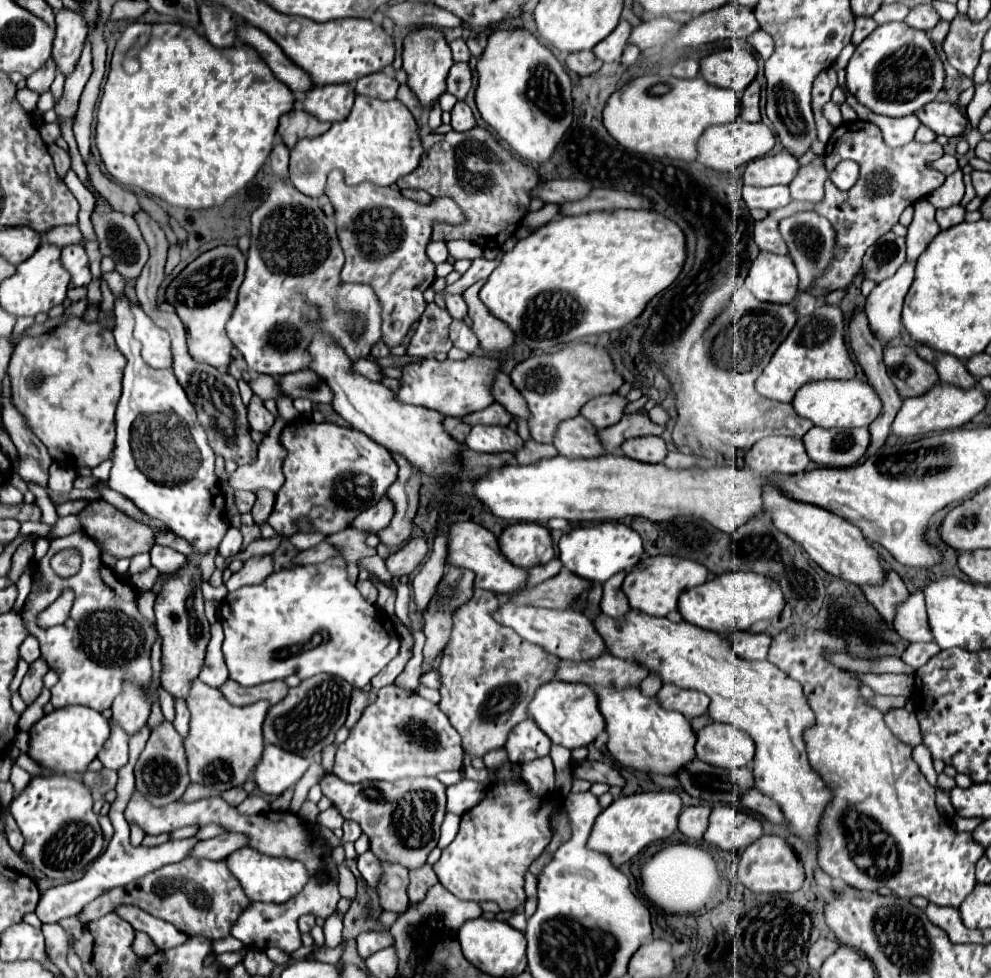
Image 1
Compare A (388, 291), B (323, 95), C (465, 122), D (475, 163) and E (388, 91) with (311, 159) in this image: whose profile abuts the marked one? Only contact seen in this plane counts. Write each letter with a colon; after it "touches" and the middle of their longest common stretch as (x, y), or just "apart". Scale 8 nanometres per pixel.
A: touches (348, 183)
B: touches (349, 112)
C: apart
D: touches (419, 160)
E: touches (374, 97)

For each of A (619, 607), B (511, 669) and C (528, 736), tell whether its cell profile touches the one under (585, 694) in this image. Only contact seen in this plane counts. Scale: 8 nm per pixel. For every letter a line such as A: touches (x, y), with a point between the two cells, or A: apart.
A: apart
B: touches (534, 693)
C: touches (541, 730)

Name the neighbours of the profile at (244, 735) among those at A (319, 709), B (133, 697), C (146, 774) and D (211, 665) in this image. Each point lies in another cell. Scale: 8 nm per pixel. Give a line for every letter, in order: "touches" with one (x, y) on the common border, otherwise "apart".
A: touches (262, 725)
B: apart
C: touches (186, 760)
D: touches (207, 683)

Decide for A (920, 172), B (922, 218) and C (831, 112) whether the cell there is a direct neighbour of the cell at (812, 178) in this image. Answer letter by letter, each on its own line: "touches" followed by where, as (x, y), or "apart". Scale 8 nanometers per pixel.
A: touches (806, 200)
B: apart
C: apart

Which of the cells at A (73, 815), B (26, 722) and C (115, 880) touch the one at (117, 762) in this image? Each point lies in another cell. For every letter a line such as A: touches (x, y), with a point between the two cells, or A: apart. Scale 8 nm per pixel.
A: apart
B: apart
C: touches (128, 753)

